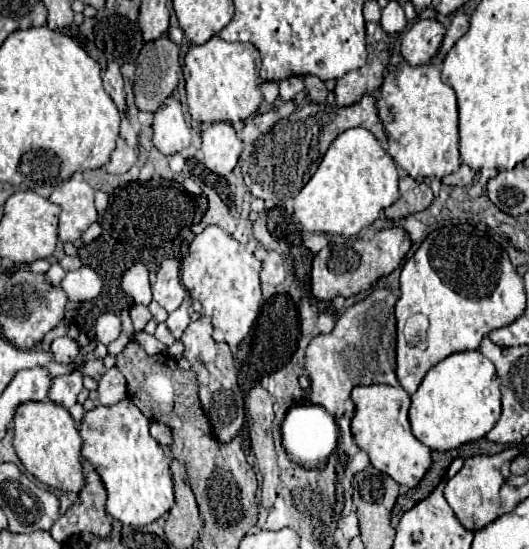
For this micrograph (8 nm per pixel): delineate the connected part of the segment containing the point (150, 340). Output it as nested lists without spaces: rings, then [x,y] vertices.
[[[142,331],[142,333],[136,333],[136,335],[132,337],[132,341],[140,343],[140,345],[146,349],[148,355],[158,355],[158,353],[164,353],[164,351],[166,351],[166,347],[164,347],[154,335],[146,335],[144,331]]]

